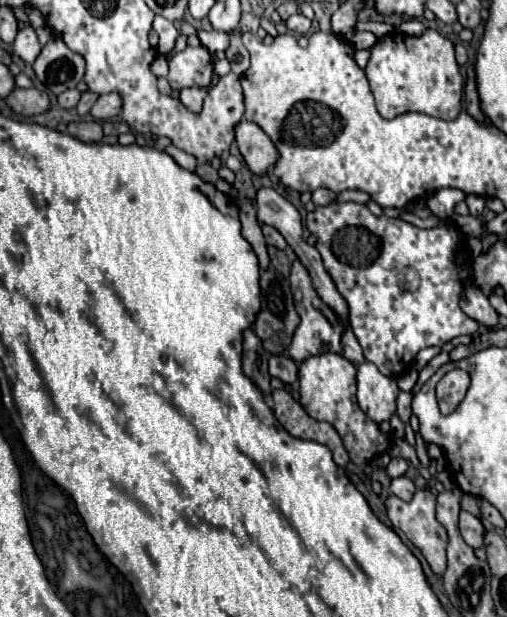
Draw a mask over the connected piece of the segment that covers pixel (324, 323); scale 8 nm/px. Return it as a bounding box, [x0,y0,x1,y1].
[288,261,344,363]

